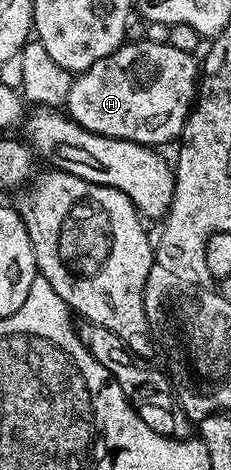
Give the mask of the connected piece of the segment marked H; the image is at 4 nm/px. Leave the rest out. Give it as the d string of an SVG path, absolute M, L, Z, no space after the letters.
M152 40L129 41L122 44L114 54L94 62L93 66L73 79L70 90L65 93L64 108L72 120L92 133L136 144L161 146L172 139L175 141L183 133L198 95L199 73L197 59L195 62L190 53L176 46Z

